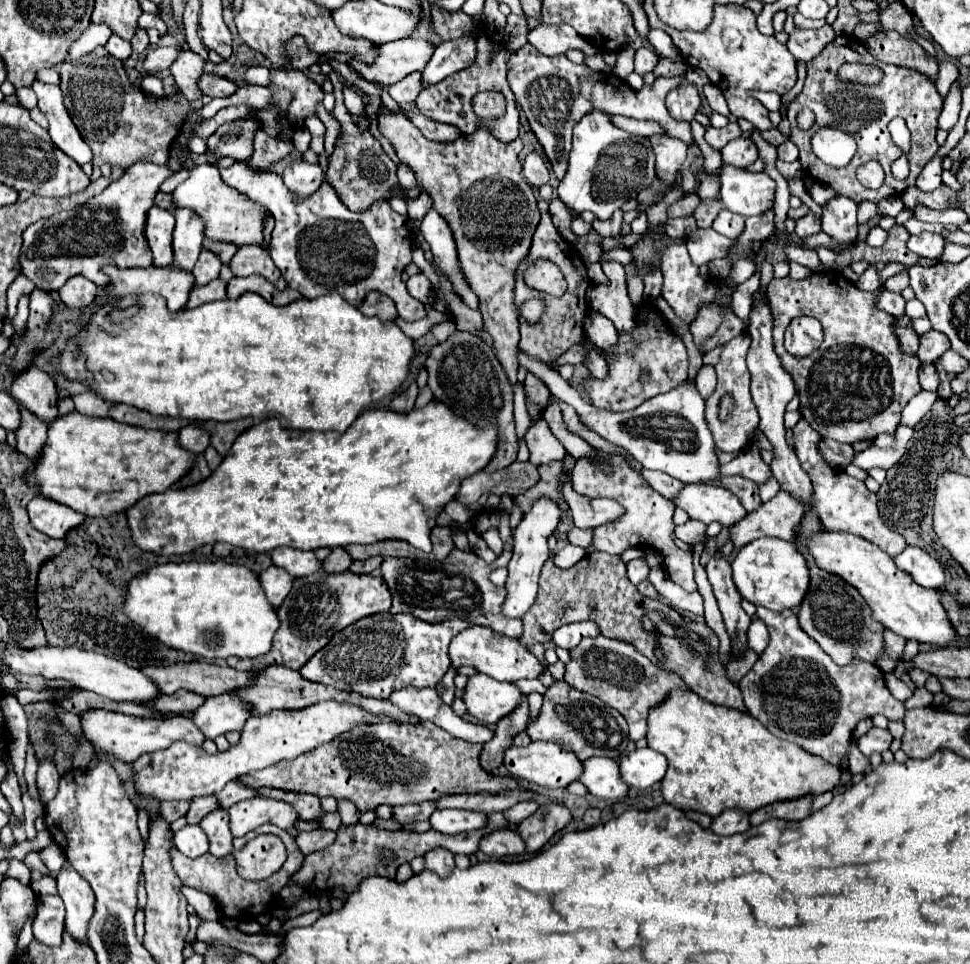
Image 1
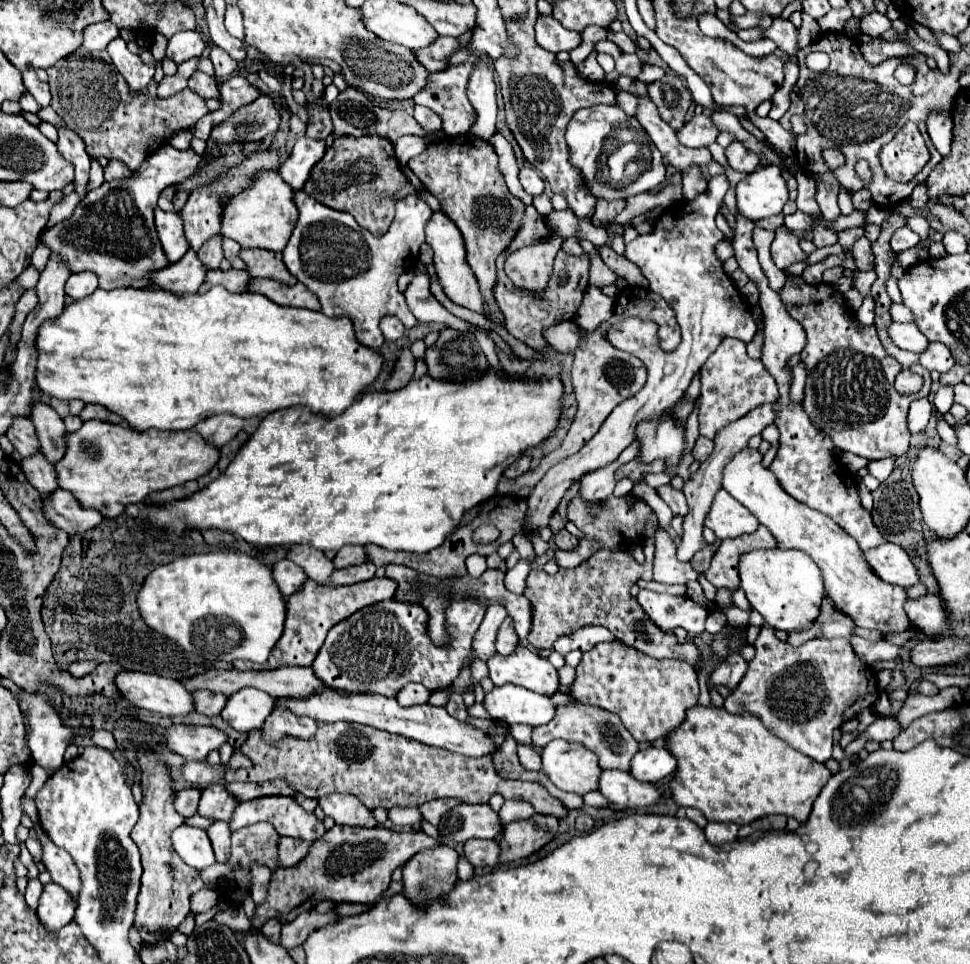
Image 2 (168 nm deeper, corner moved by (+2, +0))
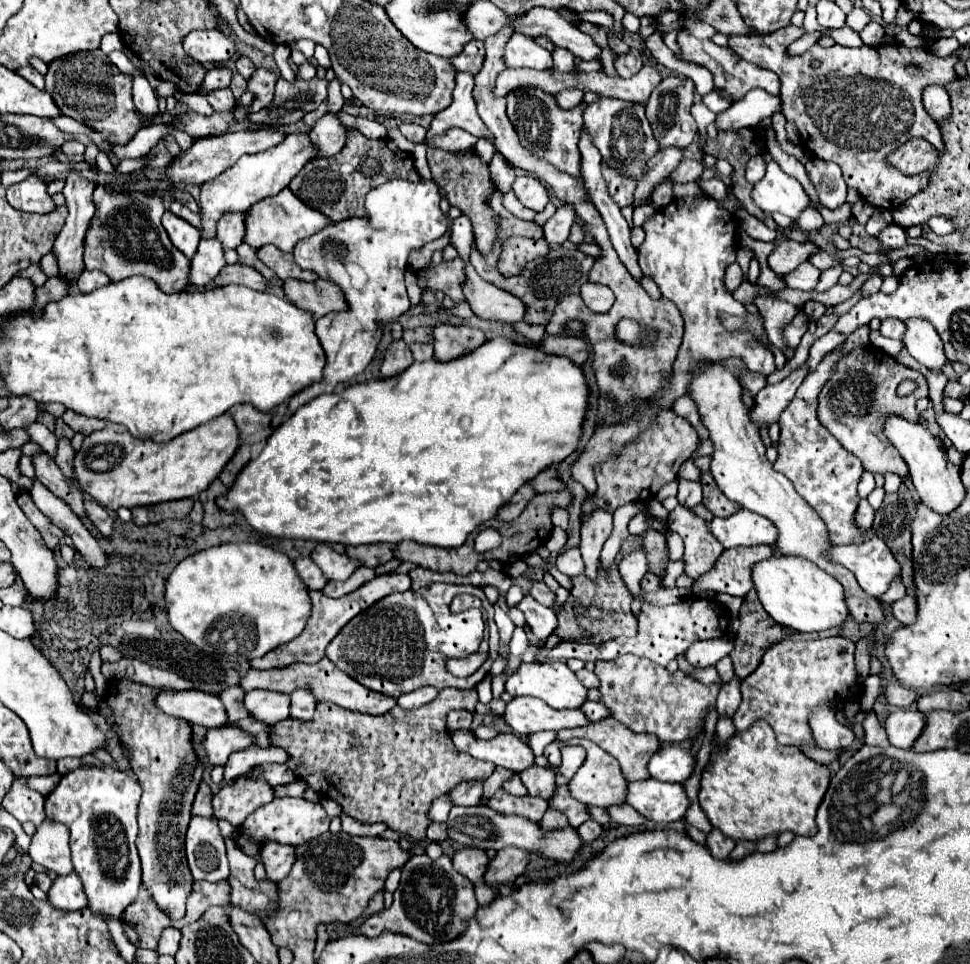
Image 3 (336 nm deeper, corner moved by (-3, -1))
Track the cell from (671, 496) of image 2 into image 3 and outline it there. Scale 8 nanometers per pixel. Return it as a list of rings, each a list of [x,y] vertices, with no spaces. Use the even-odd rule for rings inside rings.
[[[677,505],[669,513],[669,529],[677,531],[683,537],[685,543],[685,575],[693,581],[693,585],[699,581],[701,575],[711,571],[723,553],[723,545],[711,535],[707,523],[703,519],[691,515],[691,511],[685,505]]]

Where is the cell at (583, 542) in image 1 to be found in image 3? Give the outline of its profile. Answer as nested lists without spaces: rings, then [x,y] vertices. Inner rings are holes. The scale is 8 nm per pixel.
[[[555,527],[555,529],[551,531],[551,537],[547,539],[545,547],[547,547],[551,553],[559,553],[559,551],[563,549],[563,545],[565,545],[565,543],[567,543],[567,533],[565,533],[563,529]]]

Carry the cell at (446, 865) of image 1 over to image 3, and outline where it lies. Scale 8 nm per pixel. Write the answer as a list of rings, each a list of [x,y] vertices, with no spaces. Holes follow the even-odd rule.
[[[411,855],[401,871],[401,883],[395,891],[393,905],[367,919],[367,923],[359,927],[359,933],[365,937],[379,937],[383,931],[389,931],[407,935],[427,945],[457,939],[467,929],[467,921],[479,909],[473,893],[473,883],[469,879],[463,879],[463,875],[459,875],[451,867],[451,859],[447,855],[441,855],[437,861],[429,859],[427,855]]]

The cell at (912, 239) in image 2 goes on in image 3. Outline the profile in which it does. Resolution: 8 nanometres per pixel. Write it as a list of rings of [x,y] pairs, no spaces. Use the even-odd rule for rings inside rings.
[[[895,223],[887,225],[887,227],[877,235],[877,239],[879,239],[883,245],[891,247],[891,249],[895,249],[895,247],[903,247],[903,245],[907,243],[905,229],[899,227],[899,225],[895,225]]]

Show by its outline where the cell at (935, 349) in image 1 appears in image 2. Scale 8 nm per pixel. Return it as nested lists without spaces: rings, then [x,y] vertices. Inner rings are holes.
[[[894,322],[894,324],[888,326],[888,334],[898,348],[904,348],[904,350],[910,350],[910,352],[916,352],[916,354],[922,354],[930,344],[930,340],[918,330],[916,324]]]

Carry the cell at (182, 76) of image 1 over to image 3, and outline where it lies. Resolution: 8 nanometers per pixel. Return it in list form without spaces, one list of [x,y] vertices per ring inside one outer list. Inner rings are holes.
[[[223,89],[223,91],[215,91],[211,95],[205,95],[205,99],[209,101],[209,105],[215,109],[215,111],[231,111],[235,109],[235,97],[231,93],[231,89]]]

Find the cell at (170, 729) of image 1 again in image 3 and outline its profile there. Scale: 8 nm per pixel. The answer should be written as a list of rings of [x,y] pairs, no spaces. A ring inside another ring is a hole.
[[[229,725],[223,727],[223,731],[207,731],[203,747],[207,751],[207,757],[213,765],[225,767],[227,759],[235,751],[243,751],[255,743],[255,737],[241,727]]]

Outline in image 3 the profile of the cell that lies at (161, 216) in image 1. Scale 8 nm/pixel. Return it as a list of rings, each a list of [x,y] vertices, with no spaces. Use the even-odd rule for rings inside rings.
[[[165,211],[163,217],[161,217],[161,223],[165,227],[165,231],[169,233],[169,239],[171,243],[181,251],[185,253],[187,257],[193,257],[197,253],[197,245],[201,241],[201,233],[189,225],[187,221],[183,221],[181,217],[173,215],[171,211]]]

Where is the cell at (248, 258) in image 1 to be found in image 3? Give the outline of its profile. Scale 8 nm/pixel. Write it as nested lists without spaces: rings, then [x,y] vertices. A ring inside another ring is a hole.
[[[263,245],[259,249],[259,259],[275,271],[275,275],[285,281],[285,279],[299,279],[299,281],[315,281],[319,275],[315,271],[305,271],[301,269],[291,253],[279,251],[275,245]]]

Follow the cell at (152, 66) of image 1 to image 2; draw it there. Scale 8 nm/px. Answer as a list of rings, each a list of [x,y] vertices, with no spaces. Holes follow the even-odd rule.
[[[178,32],[170,38],[170,44],[166,48],[166,58],[172,58],[176,62],[184,62],[188,58],[200,56],[206,48],[206,40],[198,32]]]

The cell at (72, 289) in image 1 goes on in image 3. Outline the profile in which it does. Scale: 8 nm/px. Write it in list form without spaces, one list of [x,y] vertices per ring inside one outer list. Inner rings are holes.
[[[83,271],[81,275],[79,275],[79,279],[77,279],[77,289],[81,291],[81,293],[91,293],[91,291],[95,291],[97,287],[103,287],[103,285],[107,285],[111,279],[103,273],[103,271]]]

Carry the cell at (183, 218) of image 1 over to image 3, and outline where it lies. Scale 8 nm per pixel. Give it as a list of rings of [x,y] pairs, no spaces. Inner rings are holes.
[[[307,133],[289,135],[283,143],[255,153],[255,155],[243,155],[235,167],[227,169],[217,179],[211,179],[201,185],[201,221],[203,221],[203,237],[215,237],[215,225],[217,219],[227,211],[247,211],[253,203],[277,195],[281,189],[289,185],[289,181],[301,171],[301,167],[315,159],[319,151],[315,151],[315,145],[311,143]]]

